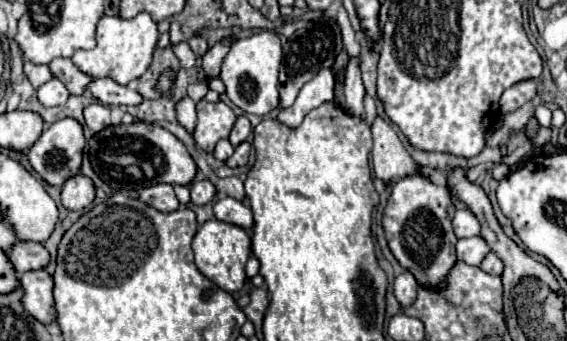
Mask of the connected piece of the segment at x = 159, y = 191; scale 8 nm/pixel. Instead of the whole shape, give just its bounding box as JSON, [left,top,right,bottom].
[140,183,178,213]

